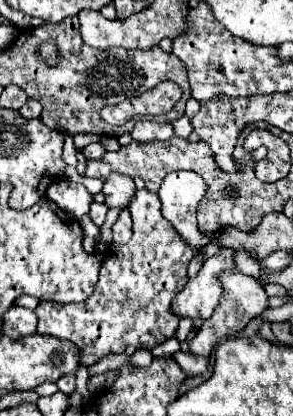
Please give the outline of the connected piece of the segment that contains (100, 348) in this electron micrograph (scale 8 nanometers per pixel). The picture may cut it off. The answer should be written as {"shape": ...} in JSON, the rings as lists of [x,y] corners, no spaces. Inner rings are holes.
{"shape":[[[137,190],[129,210],[133,216],[133,238],[123,244],[123,252],[121,246],[113,246],[107,252],[93,294],[79,304],[41,300],[35,308],[39,316],[37,332],[75,342],[81,348],[81,362],[85,366],[93,366],[107,354],[125,352],[127,346],[151,350],[171,338],[179,324],[179,316],[171,310],[171,300],[187,284],[187,266],[195,252],[163,220],[157,194]]]}

